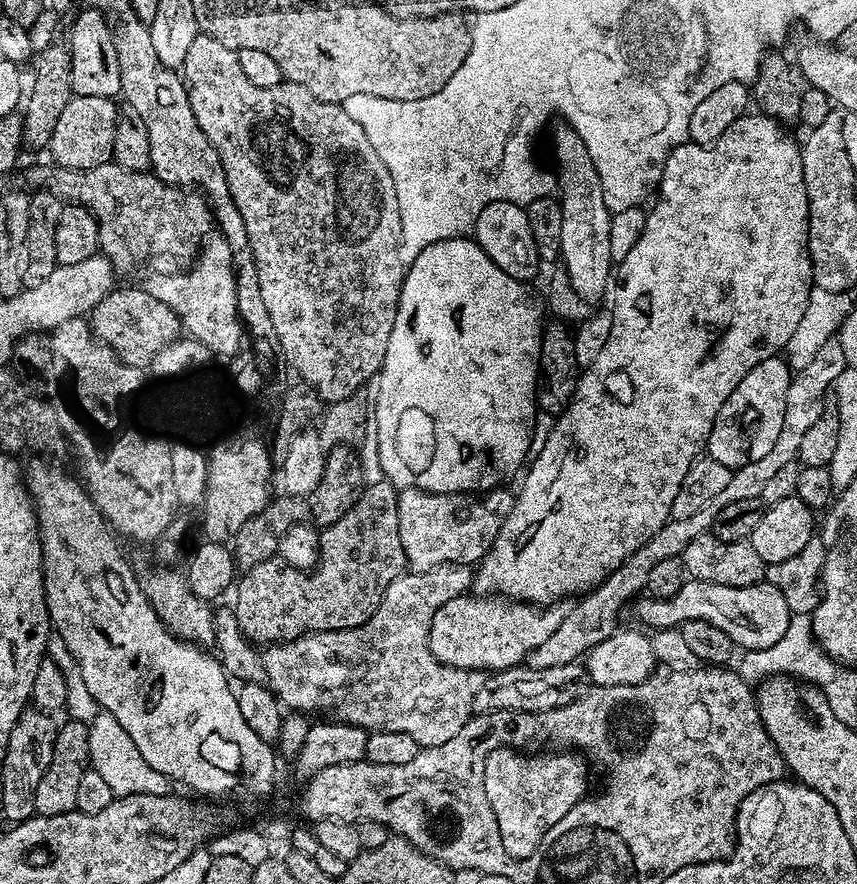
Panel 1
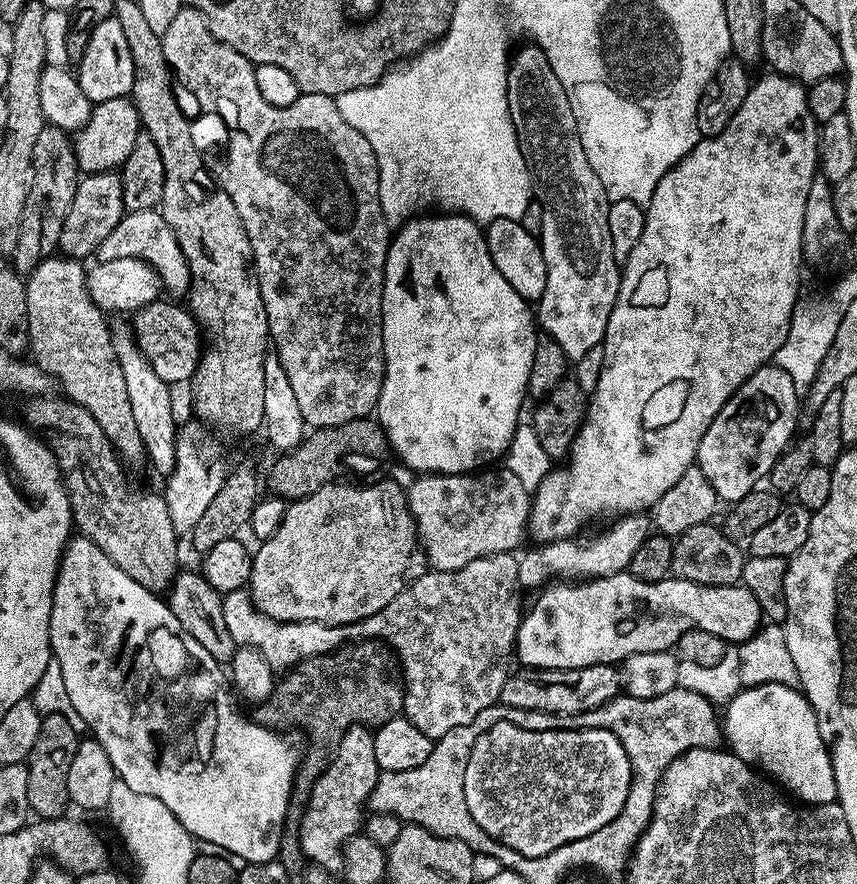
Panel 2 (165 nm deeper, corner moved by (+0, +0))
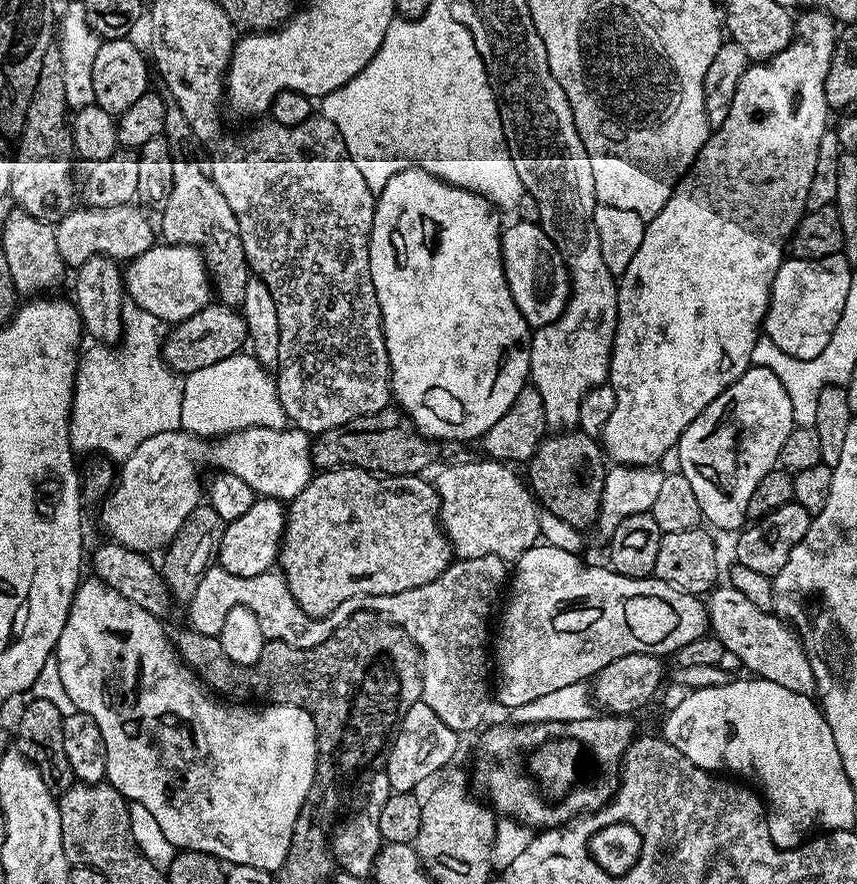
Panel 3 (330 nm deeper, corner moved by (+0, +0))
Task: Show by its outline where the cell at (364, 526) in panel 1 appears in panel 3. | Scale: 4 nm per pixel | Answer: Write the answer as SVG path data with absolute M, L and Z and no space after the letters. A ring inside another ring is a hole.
M329 468L320 470L313 475L312 480L286 508L284 522L284 539L280 541L278 568L284 577L290 594L298 602L298 606L307 616L317 618L331 617L332 613L343 609L352 599L366 596L397 596L403 592L414 590L418 586L426 586L434 582L454 562L454 553L443 528L440 526L440 495L436 493L436 485L431 479L423 480L423 475L414 476L377 476L361 468Z

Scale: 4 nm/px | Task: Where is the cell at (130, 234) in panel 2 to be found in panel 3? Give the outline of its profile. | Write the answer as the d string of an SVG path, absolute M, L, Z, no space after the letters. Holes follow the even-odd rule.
M135 203L110 206L109 209L77 206L66 218L54 225L58 254L62 254L65 265L69 269L81 268L92 256L109 256L111 260L123 261L124 248L128 248L129 257L140 256L150 250L154 243L154 224L147 220L136 209Z

